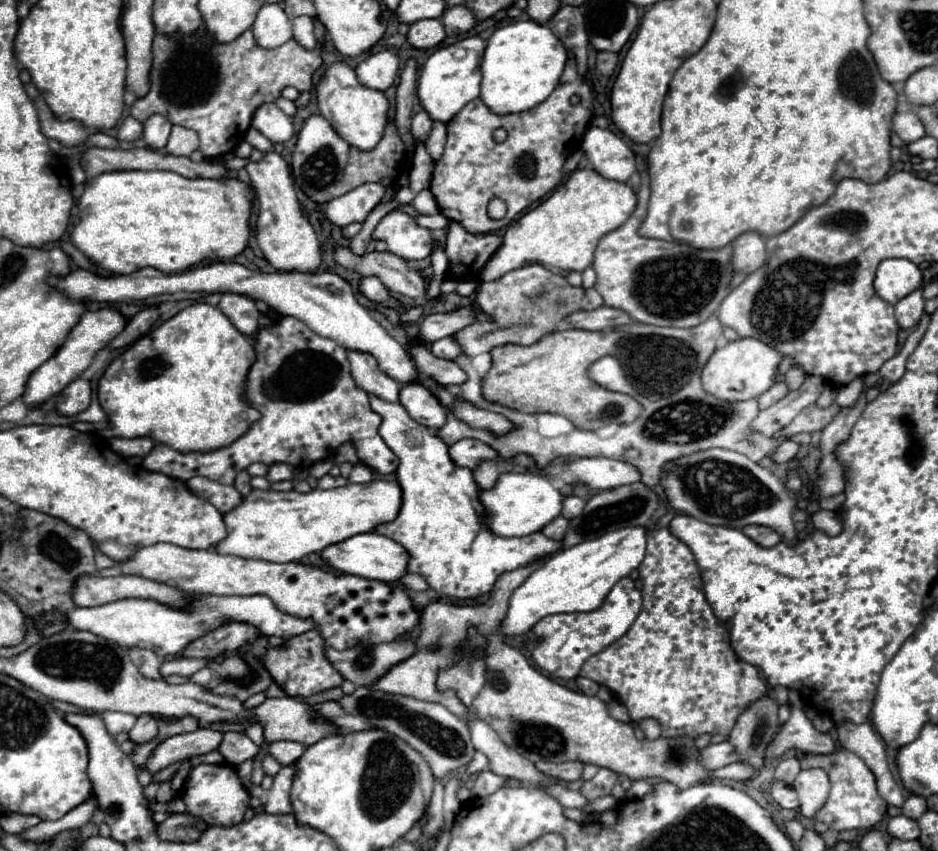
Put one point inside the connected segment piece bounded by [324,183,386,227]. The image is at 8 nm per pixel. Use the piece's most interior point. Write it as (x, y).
(354, 206)

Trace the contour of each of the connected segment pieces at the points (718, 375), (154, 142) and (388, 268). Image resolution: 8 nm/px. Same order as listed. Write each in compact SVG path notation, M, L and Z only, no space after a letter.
M752 337L730 341L726 347L716 349L702 371L702 385L704 391L720 397L722 401L744 401L758 397L760 393L768 391L778 377L778 365L782 355L776 353L770 345L756 341Z
M152 115L148 117L148 121L144 121L144 141L148 147L152 149L162 149L166 143L168 143L168 137L170 137L170 129L172 129L172 123L164 117L164 115Z
M336 247L334 259L346 269L352 269L360 275L374 275L378 277L392 293L406 295L412 299L426 297L426 279L420 271L412 269L402 257L396 257L390 251L372 251L364 255L352 253L350 247Z

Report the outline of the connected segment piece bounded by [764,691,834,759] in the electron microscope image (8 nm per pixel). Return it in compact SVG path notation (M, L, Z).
M790 691L790 703L792 713L790 719L782 725L782 729L776 733L776 737L768 743L768 749L764 751L764 759L770 757L782 757L786 751L802 751L802 753L814 753L814 755L826 755L834 751L832 739L828 733L820 733L814 729L814 725L808 721L808 717L802 711L802 701L798 697L798 691Z

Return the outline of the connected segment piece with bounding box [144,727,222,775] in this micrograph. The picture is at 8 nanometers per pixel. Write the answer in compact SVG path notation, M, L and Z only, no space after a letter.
M210 727L196 729L194 733L174 735L158 743L158 747L150 753L144 767L150 771L150 775L156 775L158 771L166 769L172 763L214 751L220 745L220 741L222 741L222 733Z

